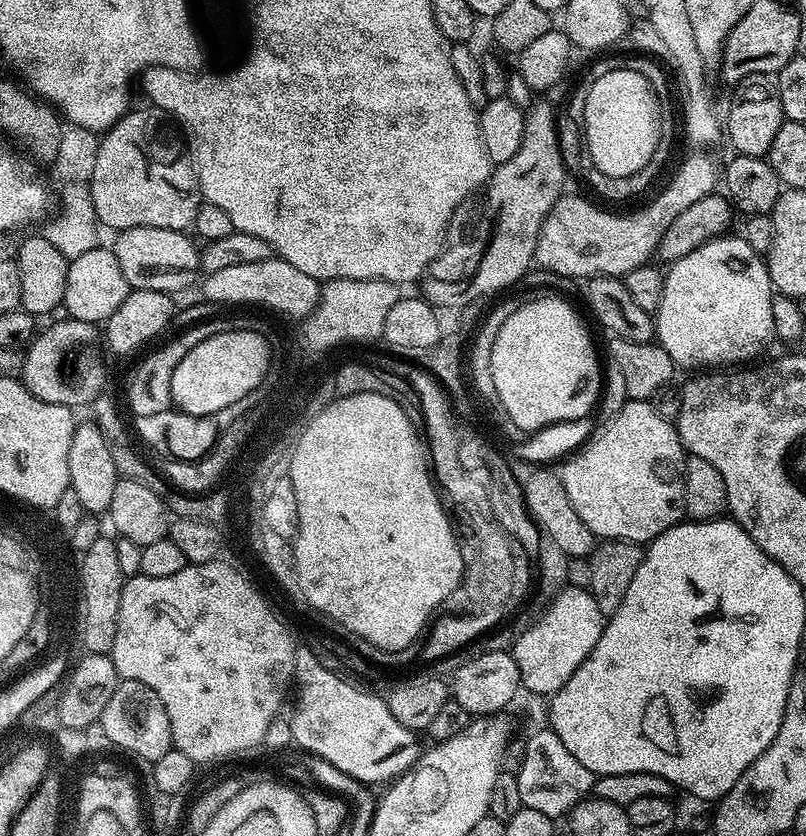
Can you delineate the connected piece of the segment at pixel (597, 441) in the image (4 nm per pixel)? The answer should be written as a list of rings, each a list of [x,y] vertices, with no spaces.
[[[625,399],[623,403],[624,405],[613,414],[612,421],[610,421],[601,432],[599,432],[599,430],[593,431],[585,443],[581,444],[577,451],[572,452],[572,454],[559,465],[558,471],[562,486],[566,486],[566,498],[570,498],[570,506],[574,506],[574,510],[578,510],[578,518],[582,518],[582,522],[586,522],[586,526],[590,526],[590,530],[597,538],[603,538],[605,541],[631,540],[644,546],[685,519],[684,466],[686,463],[686,449],[684,445],[680,443],[680,433],[677,432],[675,423],[673,423],[669,417],[667,420],[667,418],[655,408],[655,403],[647,400],[629,399]]]

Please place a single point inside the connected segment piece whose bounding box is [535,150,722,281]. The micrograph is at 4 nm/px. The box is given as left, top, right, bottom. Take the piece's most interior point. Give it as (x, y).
(577, 239)

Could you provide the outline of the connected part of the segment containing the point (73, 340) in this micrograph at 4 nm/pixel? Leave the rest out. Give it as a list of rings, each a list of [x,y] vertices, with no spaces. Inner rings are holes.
[[[67,319],[49,323],[49,328],[39,333],[23,353],[22,382],[42,402],[54,402],[73,410],[79,404],[91,405],[101,395],[104,368],[96,356],[80,356],[80,344],[91,338],[93,329],[81,320]]]

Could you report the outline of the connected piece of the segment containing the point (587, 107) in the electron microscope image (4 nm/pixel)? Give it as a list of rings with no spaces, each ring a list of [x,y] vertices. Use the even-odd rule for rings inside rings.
[[[629,68],[610,70],[602,74],[602,78],[588,84],[588,93],[582,101],[582,123],[584,137],[588,143],[588,159],[591,167],[607,176],[629,176],[642,170],[650,162],[658,142],[662,139],[660,123],[660,103],[646,78]]]

